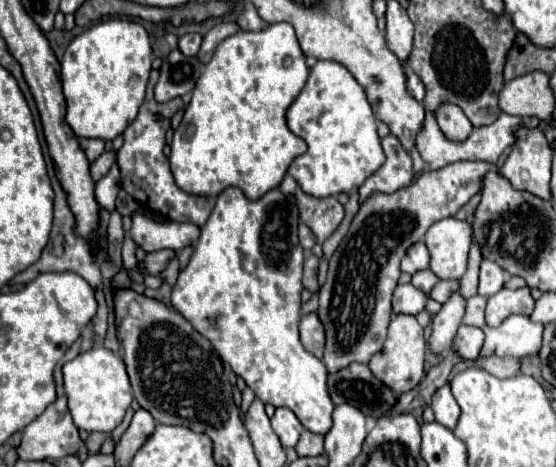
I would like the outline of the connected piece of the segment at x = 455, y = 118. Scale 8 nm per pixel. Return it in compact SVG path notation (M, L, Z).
M440 105L436 109L436 119L444 135L452 141L464 141L472 131L472 123L462 113L462 109L458 109L458 105Z

